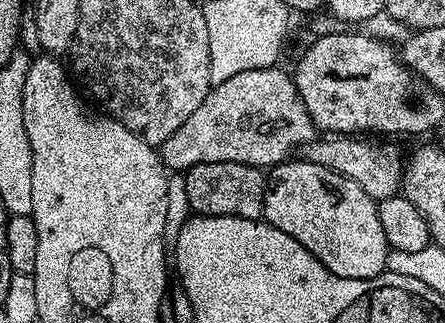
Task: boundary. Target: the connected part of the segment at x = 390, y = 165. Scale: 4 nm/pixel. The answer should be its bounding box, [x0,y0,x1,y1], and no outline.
[304,134,403,201]

